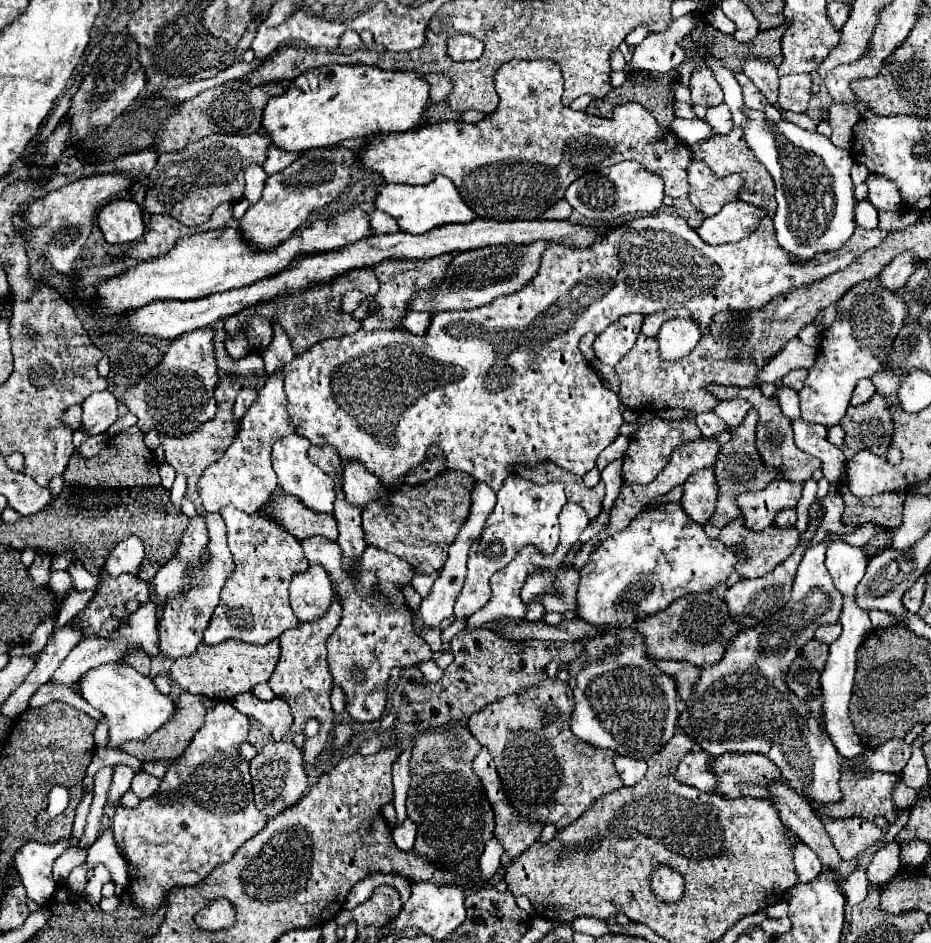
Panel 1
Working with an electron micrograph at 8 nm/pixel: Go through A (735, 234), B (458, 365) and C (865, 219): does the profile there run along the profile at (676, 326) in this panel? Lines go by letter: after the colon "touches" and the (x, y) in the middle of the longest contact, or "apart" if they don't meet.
A: apart
B: touches (697, 325)
C: apart

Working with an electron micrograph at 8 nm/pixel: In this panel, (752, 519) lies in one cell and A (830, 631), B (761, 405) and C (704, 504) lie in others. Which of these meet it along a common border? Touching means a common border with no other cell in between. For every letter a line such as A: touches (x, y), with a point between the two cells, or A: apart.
A: apart
B: touches (793, 481)
C: apart

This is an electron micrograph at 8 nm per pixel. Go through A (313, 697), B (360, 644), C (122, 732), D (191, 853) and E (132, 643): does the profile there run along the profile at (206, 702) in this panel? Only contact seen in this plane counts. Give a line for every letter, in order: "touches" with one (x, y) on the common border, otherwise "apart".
A: apart
B: apart
C: touches (153, 732)
D: touches (198, 729)
E: apart

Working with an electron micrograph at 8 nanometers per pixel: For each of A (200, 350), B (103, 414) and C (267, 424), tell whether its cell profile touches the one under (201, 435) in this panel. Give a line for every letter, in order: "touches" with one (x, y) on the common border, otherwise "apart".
A: touches (205, 422)
B: apart
C: touches (213, 463)

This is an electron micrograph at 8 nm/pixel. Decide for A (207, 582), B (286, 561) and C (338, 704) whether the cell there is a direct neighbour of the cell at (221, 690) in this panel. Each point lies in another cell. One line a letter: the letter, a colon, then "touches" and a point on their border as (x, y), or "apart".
A: touches (189, 655)
B: touches (240, 641)
C: apart

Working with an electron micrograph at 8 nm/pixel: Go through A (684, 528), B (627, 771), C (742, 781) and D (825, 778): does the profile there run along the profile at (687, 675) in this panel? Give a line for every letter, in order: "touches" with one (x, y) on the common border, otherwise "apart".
A: touches (673, 677)
B: apart
C: apart
D: touches (694, 687)

